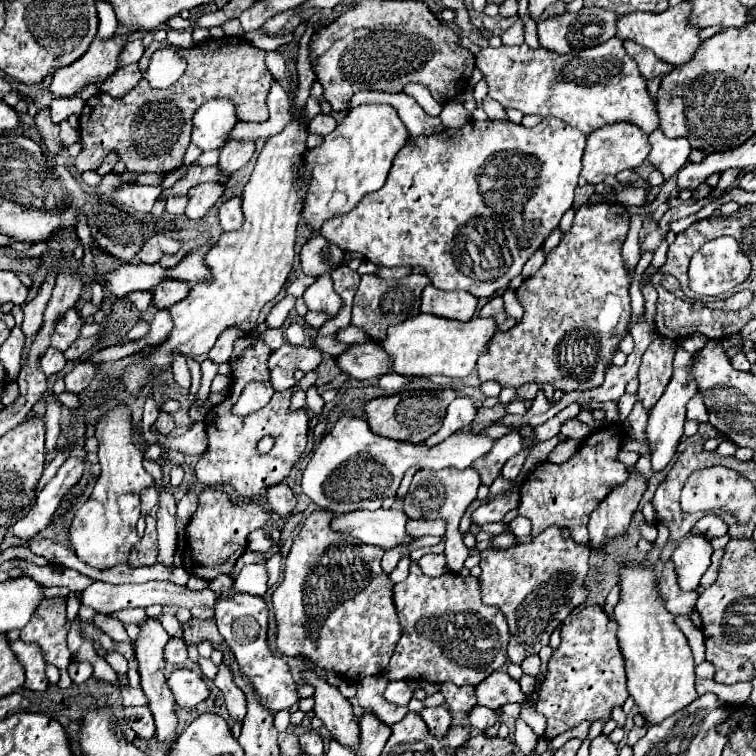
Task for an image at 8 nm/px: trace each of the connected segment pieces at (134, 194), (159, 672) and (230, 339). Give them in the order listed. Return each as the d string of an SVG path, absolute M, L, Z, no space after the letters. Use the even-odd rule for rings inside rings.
M109 172L103 176L101 184L97 186L99 196L113 200L121 206L125 206L133 214L141 214L143 218L151 212L155 200L163 192L163 186L141 186L141 184L129 184L121 178L119 172Z
M147 618L143 624L141 624L141 634L135 642L135 652L137 652L137 660L139 660L139 674L141 674L141 688L145 692L145 696L149 698L149 708L151 708L151 714L155 718L155 724L157 724L157 738L161 742L173 742L177 738L177 712L175 712L175 698L171 696L171 690L167 688L165 684L165 674L163 674L163 668L165 668L165 660L163 660L163 646L167 644L171 636L165 632L165 628L153 620L153 618Z
M233 326L233 328L225 328L225 330L219 334L219 338L217 338L215 346L211 348L211 352L207 354L209 360L213 360L213 362L217 362L217 364L229 362L229 356L231 356L231 352L233 352L235 340L239 340L239 338L243 338L243 336L245 336L245 332L239 330L239 328L235 328L235 326Z

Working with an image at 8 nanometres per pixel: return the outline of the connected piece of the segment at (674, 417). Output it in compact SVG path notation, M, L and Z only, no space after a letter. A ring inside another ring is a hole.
M677 346L673 359L673 376L671 382L667 384L661 400L655 404L655 408L649 412L649 424L647 424L647 438L649 438L649 446L651 446L651 464L653 464L653 472L663 470L671 458L677 452L677 444L683 436L683 424L685 424L685 404L697 394L697 384L691 376L691 360L693 356L683 350L681 346Z

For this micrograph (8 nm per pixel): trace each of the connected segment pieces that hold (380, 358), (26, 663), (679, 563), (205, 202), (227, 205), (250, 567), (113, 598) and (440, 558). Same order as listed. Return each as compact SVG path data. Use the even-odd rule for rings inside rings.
M373 340L349 346L335 358L335 364L341 372L357 380L389 374L389 356Z
M23 640L11 642L11 650L25 668L25 686L27 690L45 690L49 680L45 676L47 660L37 644L27 644Z
M685 536L675 548L671 562L675 566L677 582L683 592L691 592L699 586L699 580L711 564L713 548L705 536Z
M209 182L209 184L197 184L187 192L187 208L185 216L191 220L199 220L205 216L205 212L217 202L217 198L223 194L223 186L219 182Z
M233 196L219 206L219 222L221 222L223 230L241 228L243 212L241 212L241 198L239 196Z
M247 564L239 576L235 578L231 592L235 594L253 594L263 596L267 592L267 566L261 564Z
M93 582L89 588L85 588L81 592L81 604L83 606L89 606L97 612L103 612L103 614L109 614L109 612L117 612L117 610L123 610L123 608L135 608L135 606L151 606L151 604L173 604L177 608L195 608L195 606L201 606L201 608L215 608L215 602L219 600L219 596L205 588L205 590L189 590L187 586L177 586L177 584L171 584L171 582L145 582L145 584L107 584L107 582Z
M425 554L425 556L419 560L419 566L421 566L421 570L423 570L427 576L441 576L443 572L447 572L445 556L443 556L443 554Z

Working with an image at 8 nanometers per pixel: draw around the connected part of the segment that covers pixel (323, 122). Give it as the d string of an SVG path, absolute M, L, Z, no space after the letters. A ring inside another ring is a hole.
M317 114L315 118L311 118L309 120L309 126L307 126L307 132L309 134L329 134L329 132L333 132L335 130L335 126L337 126L337 122L335 122L335 118L333 116L329 116L329 114Z

